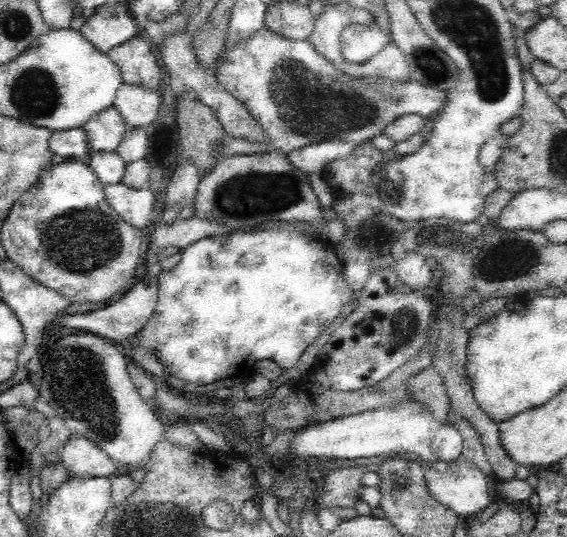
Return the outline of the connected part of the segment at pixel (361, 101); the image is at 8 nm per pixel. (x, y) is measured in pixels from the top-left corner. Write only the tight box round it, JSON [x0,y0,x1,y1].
[216,26,448,156]

